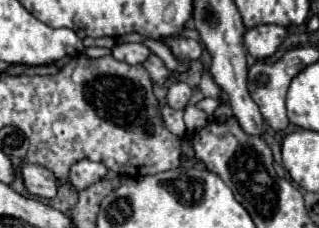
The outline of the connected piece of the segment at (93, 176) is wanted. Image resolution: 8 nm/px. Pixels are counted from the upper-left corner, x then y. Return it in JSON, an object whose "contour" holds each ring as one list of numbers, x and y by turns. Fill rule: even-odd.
{"contour":[[81,159,81,161,77,161,77,163,71,165,71,169,69,169,69,181,71,181,71,185,75,189,85,189,85,187,97,183,105,173,107,173,105,165,89,161,89,159]]}

